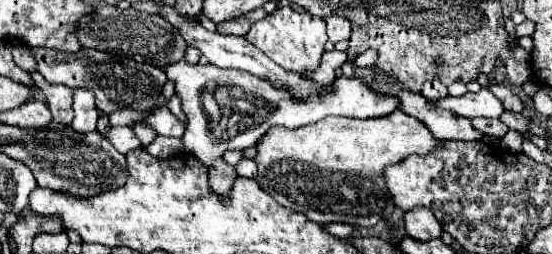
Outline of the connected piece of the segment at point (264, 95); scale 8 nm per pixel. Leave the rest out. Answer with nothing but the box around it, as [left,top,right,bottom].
[164,58,398,204]

